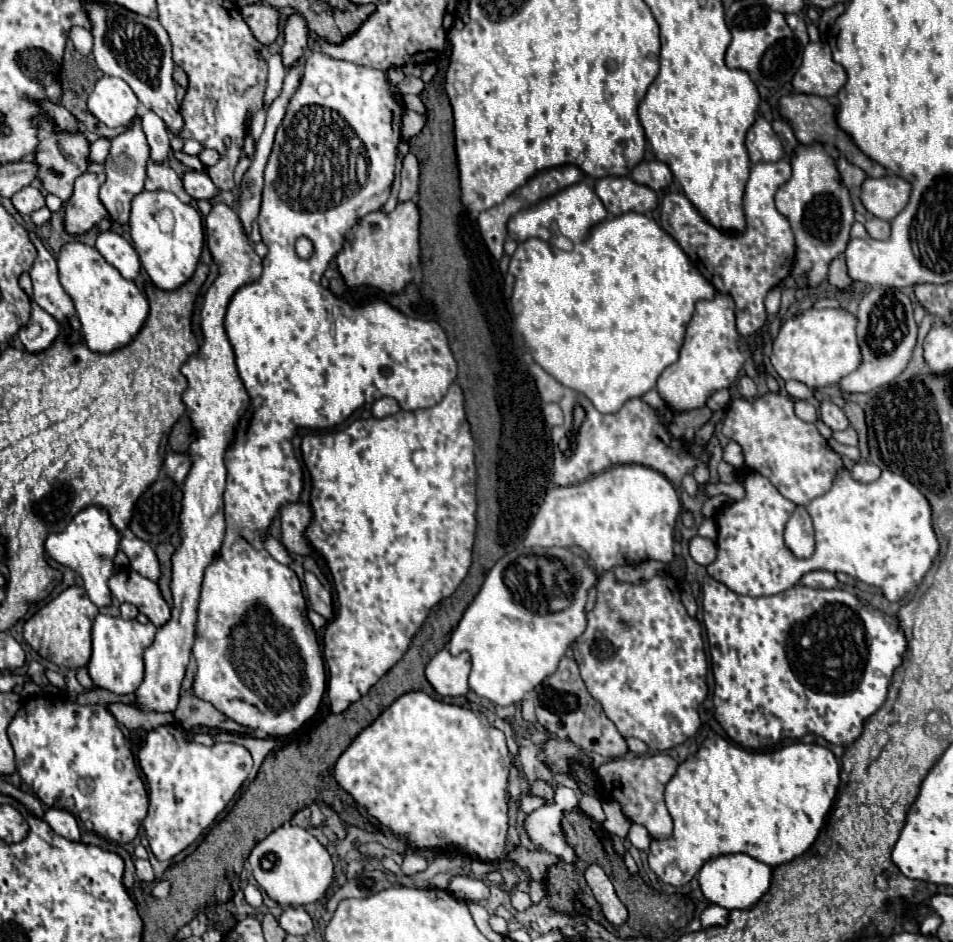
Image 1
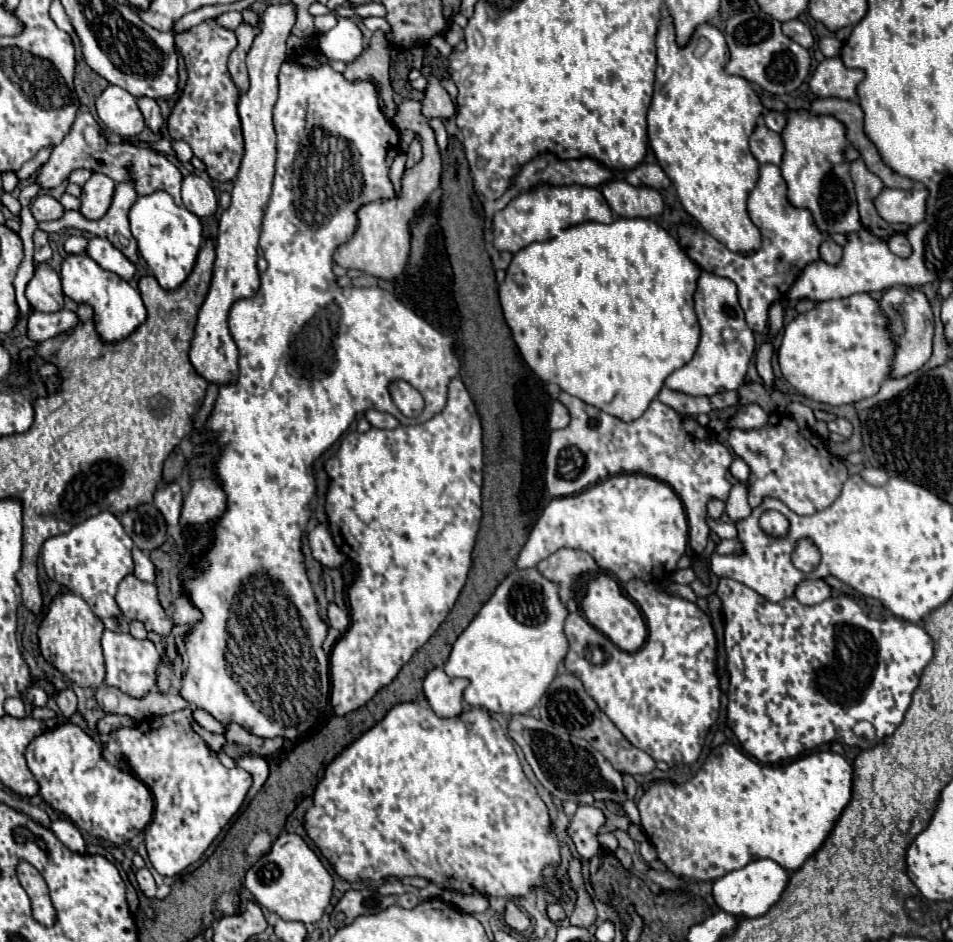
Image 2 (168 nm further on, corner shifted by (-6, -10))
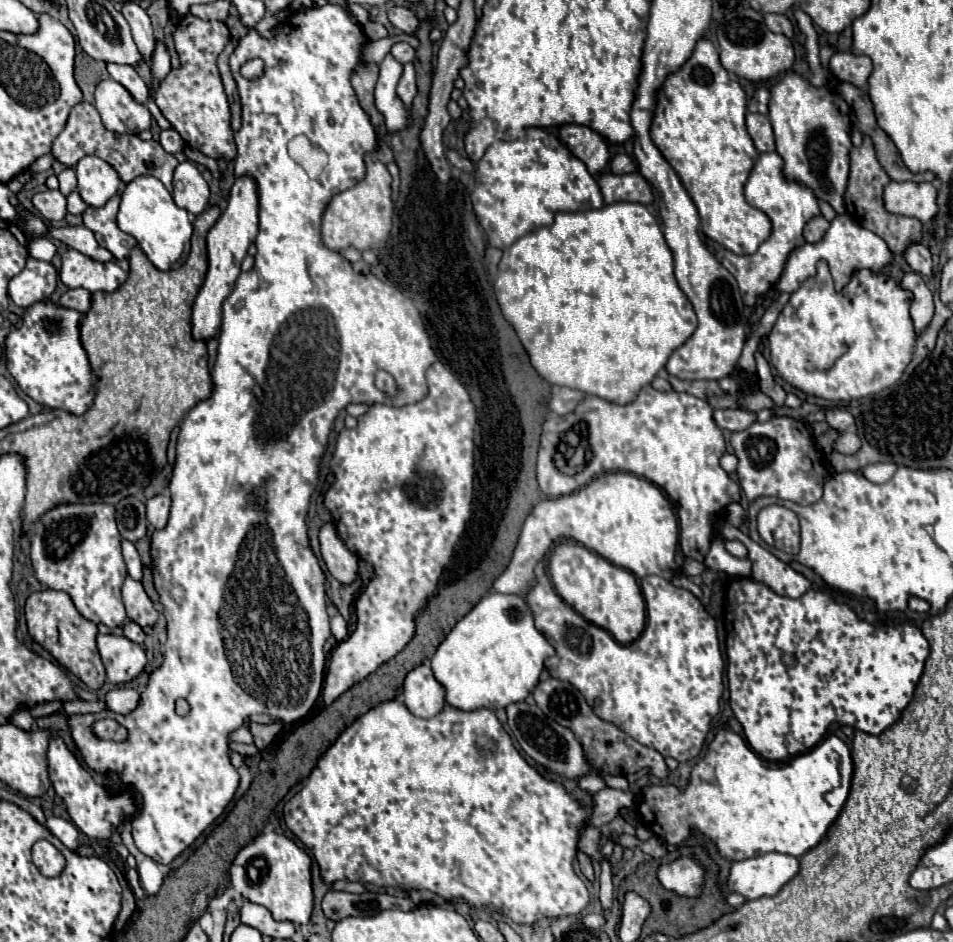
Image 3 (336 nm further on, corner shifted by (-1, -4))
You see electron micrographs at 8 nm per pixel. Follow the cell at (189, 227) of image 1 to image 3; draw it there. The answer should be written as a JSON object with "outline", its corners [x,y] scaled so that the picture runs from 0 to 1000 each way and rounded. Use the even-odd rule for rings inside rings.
{"outline":[[[145,187],[134,193],[126,206],[126,223],[124,223],[124,240],[132,248],[141,251],[147,263],[153,268],[155,276],[168,287],[189,285],[195,278],[199,268],[201,253],[201,236],[195,223],[187,221],[180,212],[180,206],[172,200],[172,195],[162,187]]]}

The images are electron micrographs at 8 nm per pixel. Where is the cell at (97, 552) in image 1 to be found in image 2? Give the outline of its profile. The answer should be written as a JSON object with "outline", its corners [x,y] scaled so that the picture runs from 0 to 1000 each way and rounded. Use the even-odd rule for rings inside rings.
{"outline":[[[104,544],[102,548],[77,558],[70,567],[54,569],[51,573],[47,573],[43,592],[47,607],[54,616],[70,622],[77,631],[87,633],[87,637],[98,645],[104,656],[112,656],[127,652],[121,639],[121,631],[125,618],[140,607],[137,582],[140,575],[129,565],[125,550],[116,544]]]}

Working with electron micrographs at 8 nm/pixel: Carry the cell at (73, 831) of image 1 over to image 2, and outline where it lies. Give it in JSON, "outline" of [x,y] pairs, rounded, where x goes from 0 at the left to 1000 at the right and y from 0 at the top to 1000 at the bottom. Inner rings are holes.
{"outline":[[[58,870],[58,873],[54,875],[54,881],[56,881],[56,885],[58,885],[72,902],[77,902],[77,904],[81,904],[81,907],[87,907],[87,904],[89,904],[89,892],[87,892],[83,879],[81,879],[77,873],[72,873],[72,870]]]}

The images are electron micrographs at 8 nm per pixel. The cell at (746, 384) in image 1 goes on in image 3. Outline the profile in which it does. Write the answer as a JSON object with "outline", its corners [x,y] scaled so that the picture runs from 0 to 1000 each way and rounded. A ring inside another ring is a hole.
{"outline":[[[751,435],[749,446],[756,454],[774,459],[774,456],[783,456],[793,446],[793,442],[787,435]]]}

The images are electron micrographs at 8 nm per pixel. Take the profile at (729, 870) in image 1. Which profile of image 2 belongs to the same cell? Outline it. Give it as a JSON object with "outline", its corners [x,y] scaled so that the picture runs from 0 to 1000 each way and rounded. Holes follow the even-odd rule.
{"outline":[[[790,913],[784,919],[769,924],[748,936],[748,953],[750,960],[771,972],[771,975],[796,975],[807,968],[820,953],[820,947],[826,941],[826,926],[811,913]]]}

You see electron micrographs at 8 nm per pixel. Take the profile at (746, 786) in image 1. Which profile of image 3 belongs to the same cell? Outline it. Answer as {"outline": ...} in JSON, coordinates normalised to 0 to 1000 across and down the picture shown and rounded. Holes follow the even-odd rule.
{"outline":[[[756,775],[743,790],[735,809],[726,815],[720,839],[711,839],[705,832],[680,834],[674,839],[669,860],[676,875],[680,875],[682,881],[699,896],[718,894],[720,885],[730,877],[745,892],[749,892],[753,902],[766,913],[781,913],[804,904],[821,904],[839,911],[867,887],[871,875],[875,875],[875,870],[879,868],[879,862],[884,860],[892,841],[894,820],[896,811],[892,794],[879,781],[869,781],[858,792],[844,800],[837,800],[831,807],[804,809],[785,792],[785,788],[776,779],[768,775]]]}

